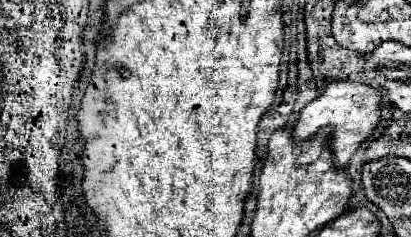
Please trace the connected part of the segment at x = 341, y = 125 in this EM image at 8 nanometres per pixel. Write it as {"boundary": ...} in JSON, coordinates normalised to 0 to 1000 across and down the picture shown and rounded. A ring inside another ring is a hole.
{"boundary":[[[808,342],[774,418],[764,418],[735,460],[720,527],[710,536],[710,578],[720,603],[730,603],[735,586],[759,578],[779,536],[813,536],[808,646],[813,646],[818,705],[837,713],[852,662],[866,646],[866,629],[915,553],[929,502],[925,477],[929,435],[934,435],[929,376],[900,367],[891,350],[861,350],[861,342]]]}

